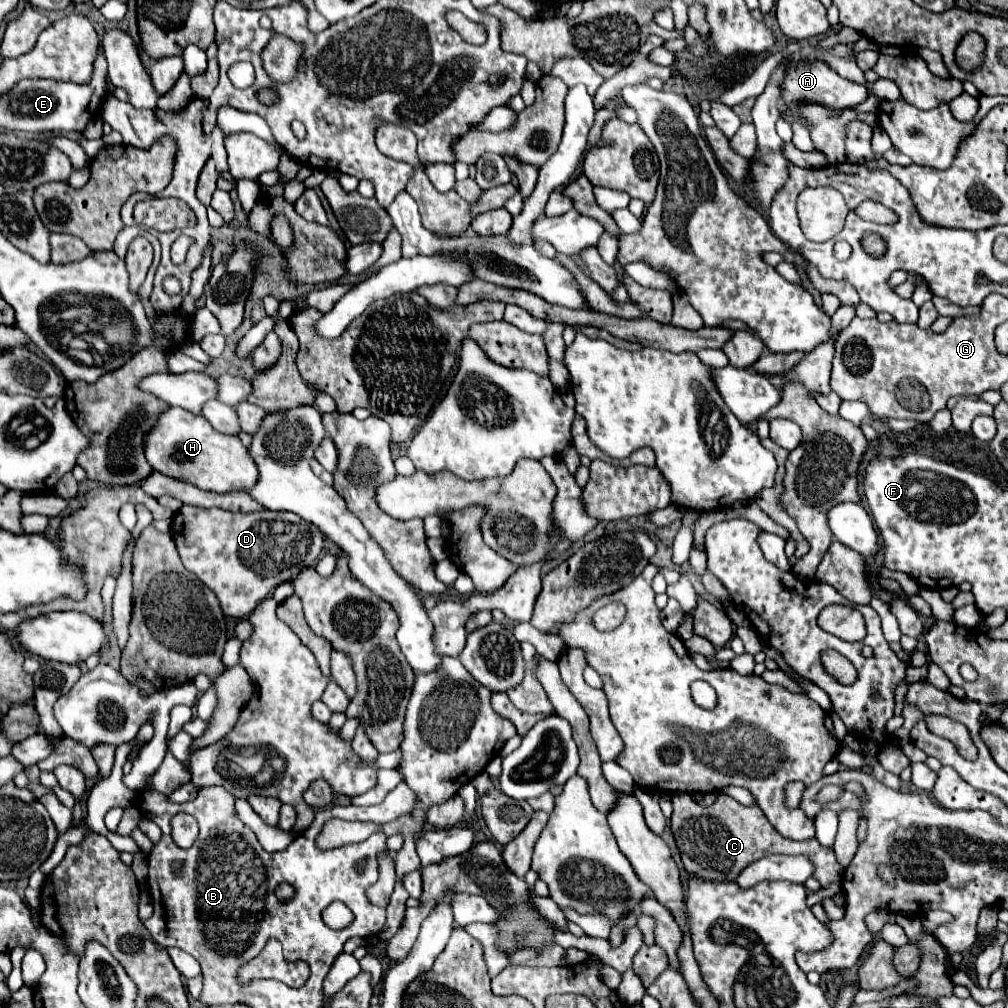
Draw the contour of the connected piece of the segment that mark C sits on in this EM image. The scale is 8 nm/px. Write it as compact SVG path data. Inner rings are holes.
M672 793L674 813L670 827L676 839L676 845L682 853L682 863L688 873L694 873L708 881L728 881L736 879L742 869L766 855L808 855L814 865L814 877L822 887L842 879L842 867L838 865L832 847L822 847L816 839L810 841L790 841L782 837L766 819L758 805L740 805L728 795L720 795L714 805L704 807L694 803L688 793Z

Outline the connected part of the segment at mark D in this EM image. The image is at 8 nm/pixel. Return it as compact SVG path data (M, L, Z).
M184 505L172 519L170 533L176 541L180 559L188 571L192 571L206 587L210 587L220 605L224 615L244 619L248 617L254 607L272 595L280 583L294 579L302 569L312 567L318 561L324 539L314 525L298 525L298 521L284 521L282 513L276 511L262 511L262 513L230 513L224 509L198 509Z

